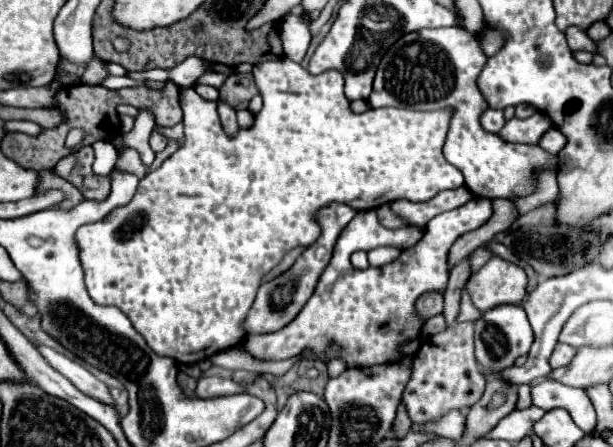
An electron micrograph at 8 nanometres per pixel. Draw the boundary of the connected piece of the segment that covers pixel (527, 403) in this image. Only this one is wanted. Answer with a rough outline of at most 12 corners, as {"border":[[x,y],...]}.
{"border":[[519,385],[517,388],[517,409],[532,405],[531,386]]}

